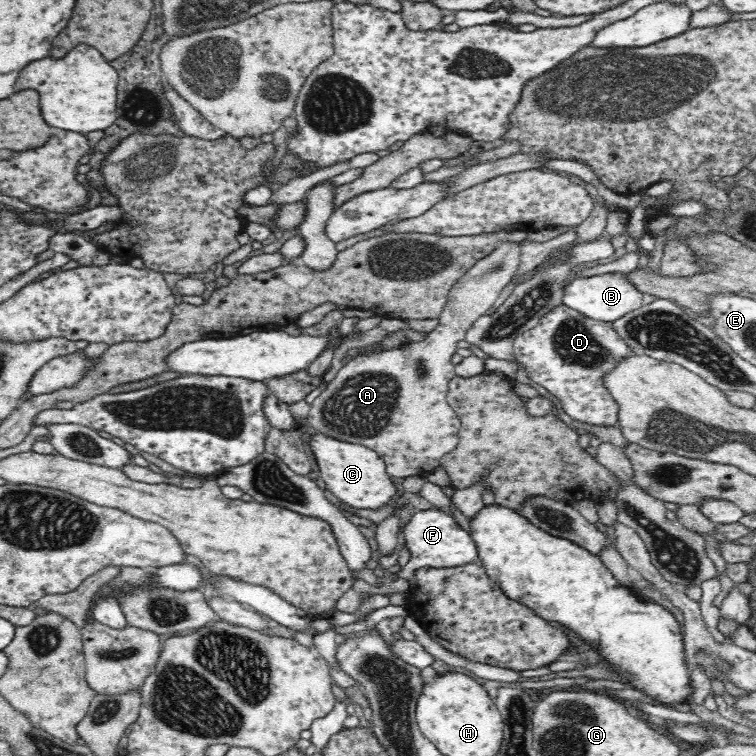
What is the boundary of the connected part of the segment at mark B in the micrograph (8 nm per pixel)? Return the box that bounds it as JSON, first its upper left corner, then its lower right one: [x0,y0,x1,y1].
[563,273,644,322]

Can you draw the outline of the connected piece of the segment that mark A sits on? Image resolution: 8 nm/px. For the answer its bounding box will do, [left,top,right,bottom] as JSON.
[307,241,520,478]

